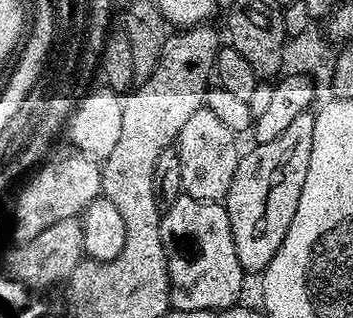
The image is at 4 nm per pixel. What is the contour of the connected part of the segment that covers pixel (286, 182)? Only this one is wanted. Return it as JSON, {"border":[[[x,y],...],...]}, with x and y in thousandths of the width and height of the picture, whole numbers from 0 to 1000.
{"border":[[[881,346],[853,352],[785,440],[737,447],[714,456],[714,472],[686,487],[671,516],[671,541],[660,541],[660,579],[649,579],[649,604],[637,645],[649,667],[649,717],[660,730],[660,767],[671,780],[671,818],[703,865],[742,865],[756,833],[785,805],[785,780],[802,774],[807,730],[819,730],[819,704],[830,704],[830,679],[841,667],[841,629],[853,629],[853,591],[864,591],[864,541],[875,541],[875,491],[887,491],[887,390],[892,358]]]}

